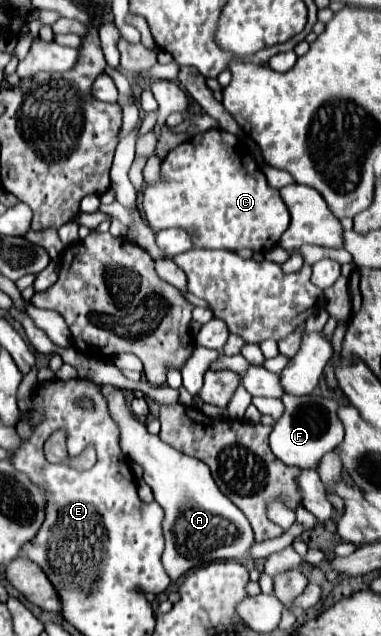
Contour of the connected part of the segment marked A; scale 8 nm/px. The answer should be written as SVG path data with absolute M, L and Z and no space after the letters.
M103 384L103 396L109 402L109 412L121 428L121 450L129 460L135 460L143 466L143 480L151 486L155 502L165 510L163 534L165 534L165 552L163 566L171 580L175 582L185 570L199 566L201 562L213 560L241 560L249 556L249 550L255 542L253 530L245 514L217 488L209 466L201 460L185 456L161 442L159 436L147 432L129 410L125 396L119 388Z

